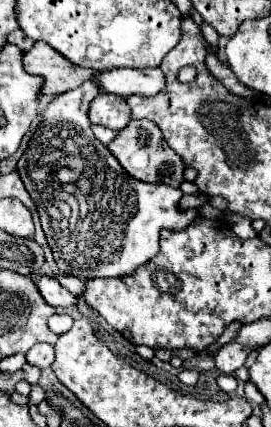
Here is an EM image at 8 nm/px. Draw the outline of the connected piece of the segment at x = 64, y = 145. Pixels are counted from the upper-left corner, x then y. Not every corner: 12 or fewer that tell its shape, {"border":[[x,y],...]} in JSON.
{"border":[[87,80],[17,172],[59,272],[121,278],[197,218],[93,138]]}

